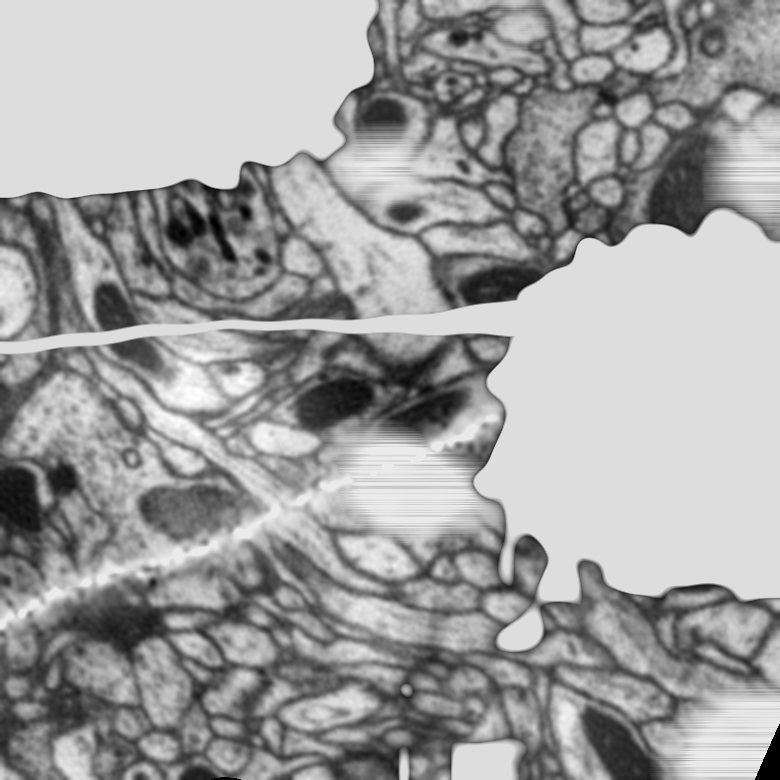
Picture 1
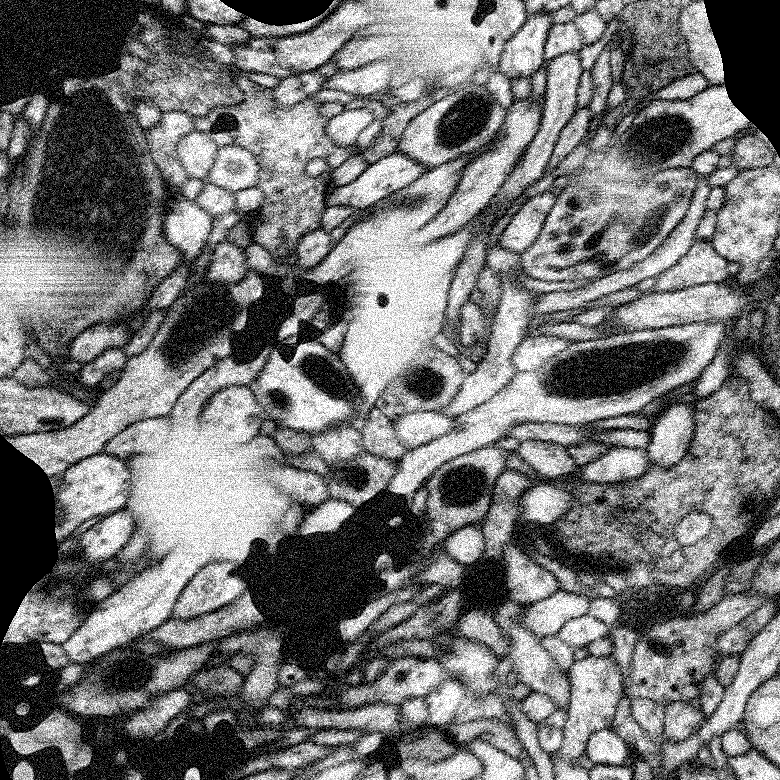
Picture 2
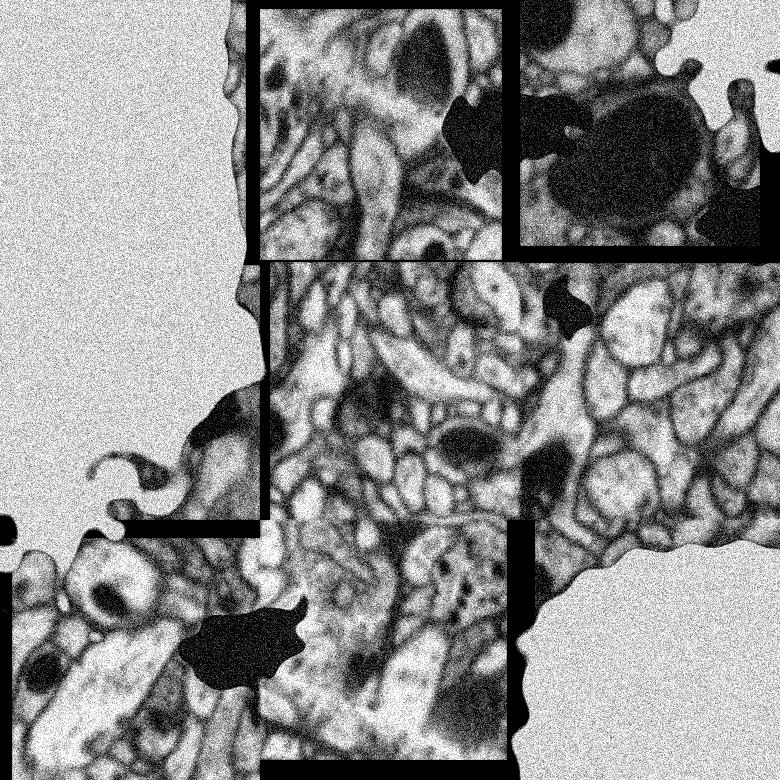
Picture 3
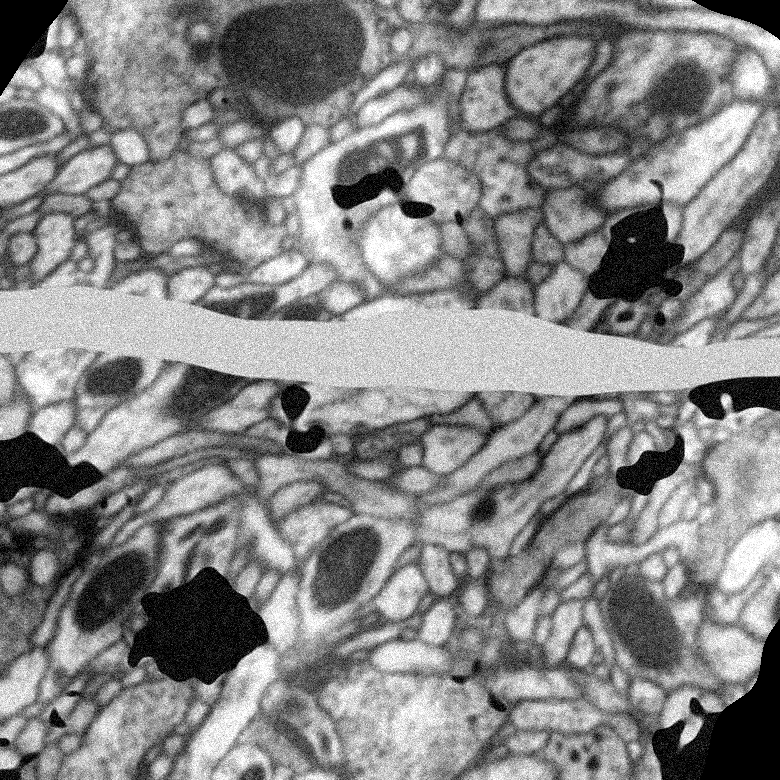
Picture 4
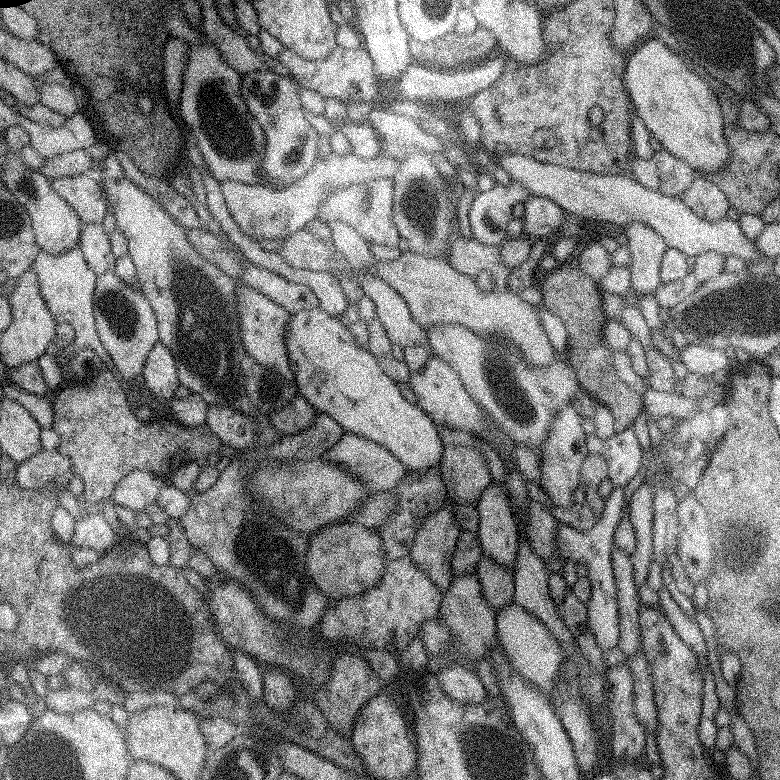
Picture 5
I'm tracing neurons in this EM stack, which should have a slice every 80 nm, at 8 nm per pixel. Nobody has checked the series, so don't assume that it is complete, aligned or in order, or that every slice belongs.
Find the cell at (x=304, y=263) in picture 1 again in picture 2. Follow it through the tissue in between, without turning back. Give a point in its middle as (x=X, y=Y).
(x=520, y=232)

